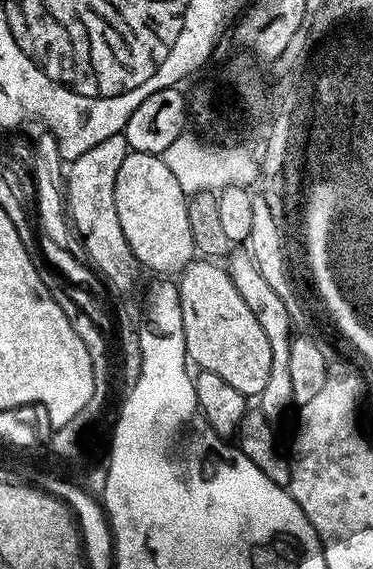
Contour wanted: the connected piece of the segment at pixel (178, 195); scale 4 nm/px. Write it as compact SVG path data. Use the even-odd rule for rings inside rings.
M130 151L119 168L118 176L115 177L114 197L123 237L127 239L127 245L131 247L132 253L142 268L150 267L153 271L159 271L155 273L171 273L167 271L180 273L194 262L195 250L188 221L187 196L179 185L179 181L175 181L171 169L167 169L162 156Z

